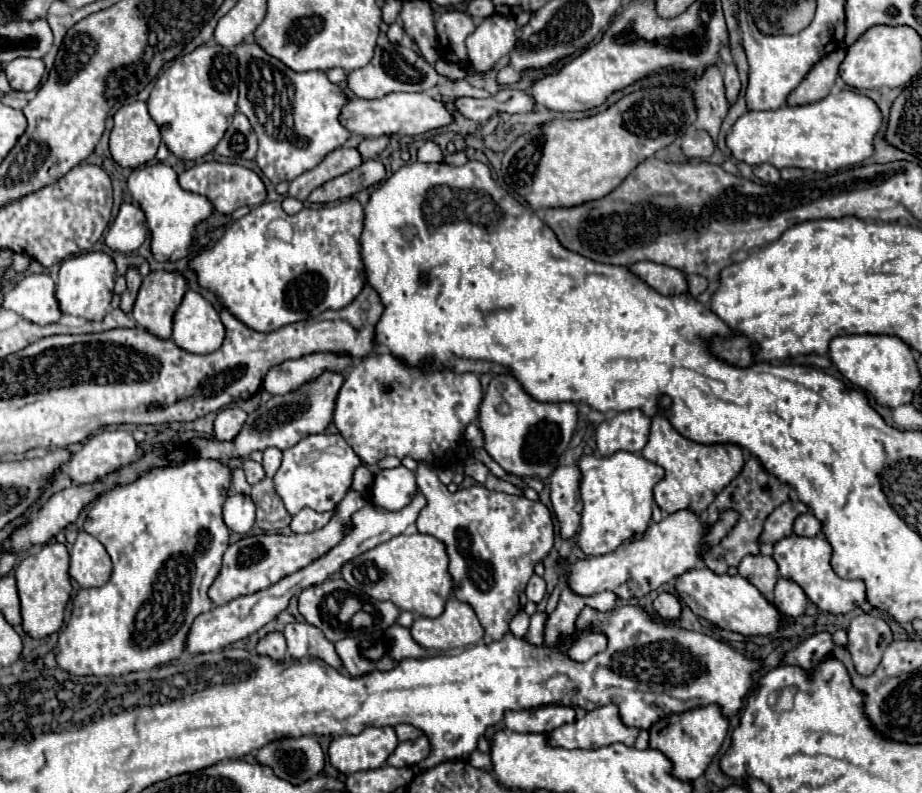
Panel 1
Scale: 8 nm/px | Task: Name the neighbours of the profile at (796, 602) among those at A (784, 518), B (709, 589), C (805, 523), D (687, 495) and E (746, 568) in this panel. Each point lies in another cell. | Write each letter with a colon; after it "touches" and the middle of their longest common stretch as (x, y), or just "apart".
A: apart
B: touches (776, 607)
C: apart
D: apart
E: touches (774, 587)

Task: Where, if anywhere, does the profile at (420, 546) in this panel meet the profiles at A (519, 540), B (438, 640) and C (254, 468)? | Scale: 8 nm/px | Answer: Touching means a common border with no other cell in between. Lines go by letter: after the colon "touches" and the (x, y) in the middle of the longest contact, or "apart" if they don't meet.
A: touches (447, 555)
B: touches (438, 615)
C: apart

